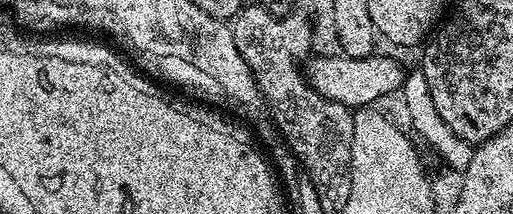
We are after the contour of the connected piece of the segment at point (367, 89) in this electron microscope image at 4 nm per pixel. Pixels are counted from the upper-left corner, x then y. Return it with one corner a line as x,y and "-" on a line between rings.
376,53
370,59
350,59
348,55
319,55
308,58
305,63
305,78
309,86
321,97
329,97
329,101
337,101
352,109
362,109
368,105
378,104
382,95
391,95
403,86
405,71
399,68
395,59

